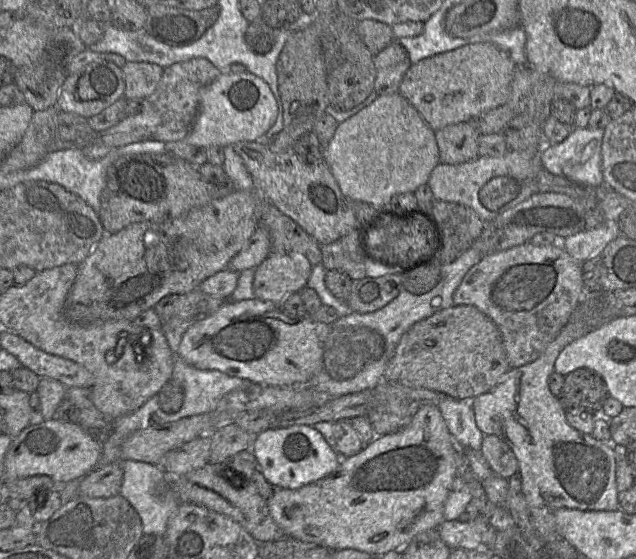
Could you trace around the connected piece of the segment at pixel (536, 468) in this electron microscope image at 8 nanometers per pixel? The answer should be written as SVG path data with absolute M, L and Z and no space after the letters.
M585 292L558 336L535 361L510 368L490 391L473 399L478 429L504 441L516 456L521 475L521 493L535 507L583 511L619 509L616 460L611 442L576 430L567 422L565 409L549 390L548 380L560 352L571 342L610 321L612 315L605 293Z

